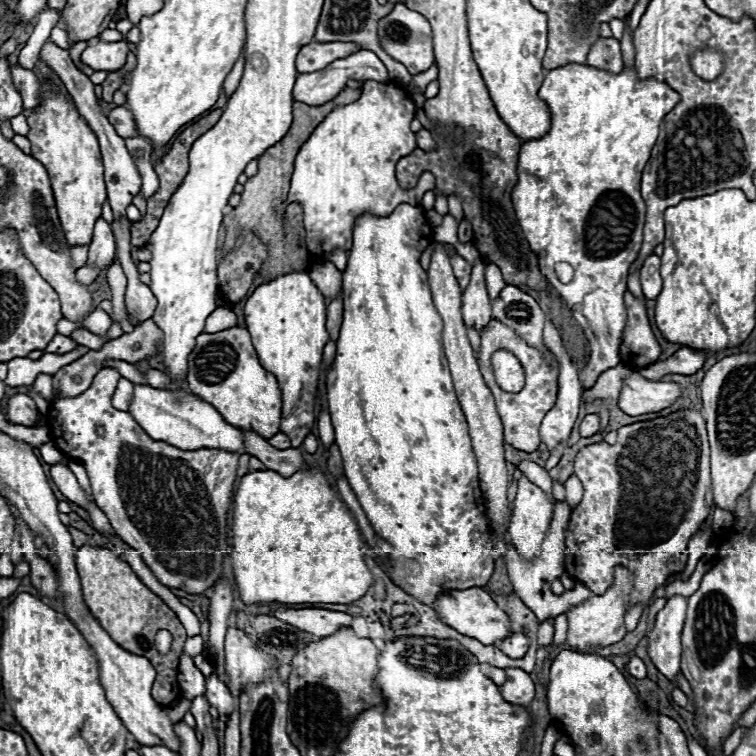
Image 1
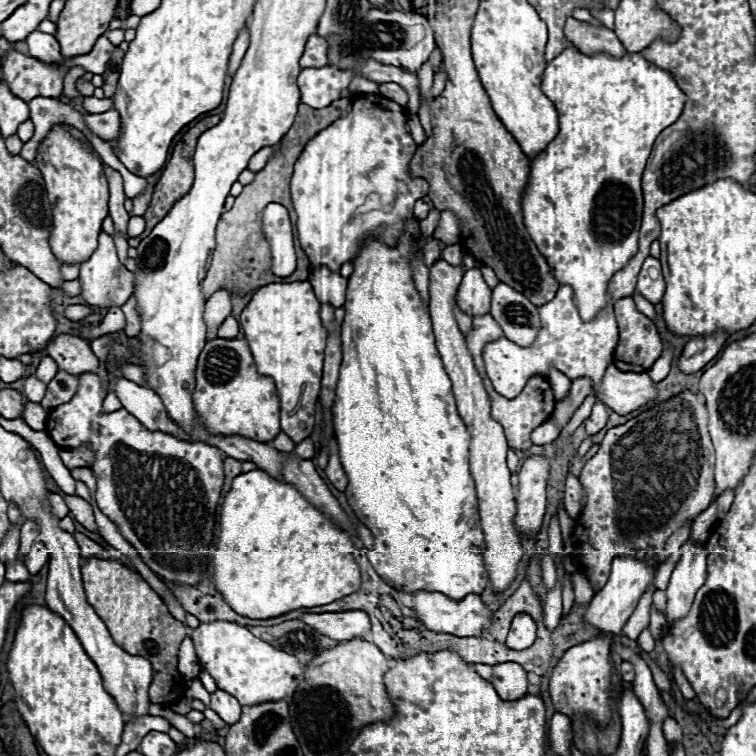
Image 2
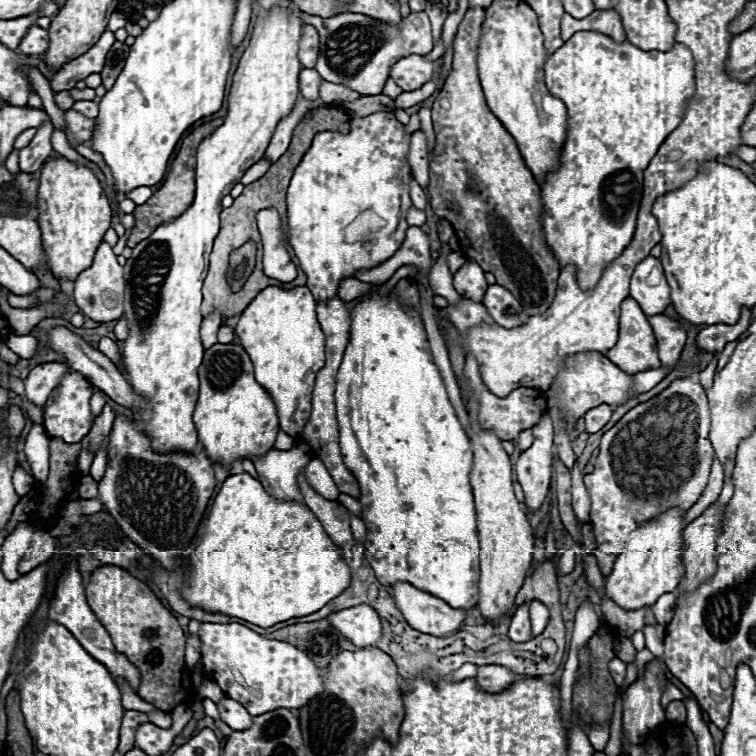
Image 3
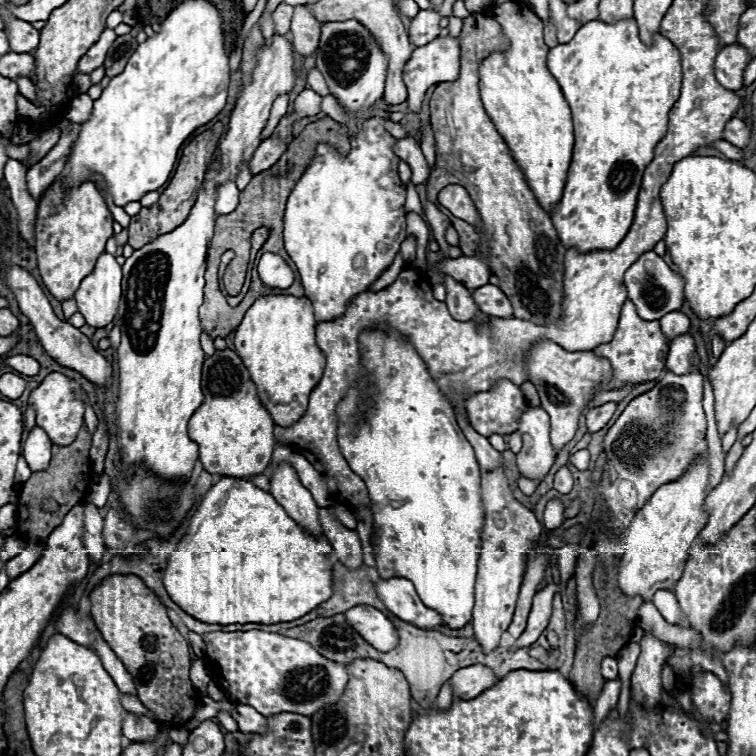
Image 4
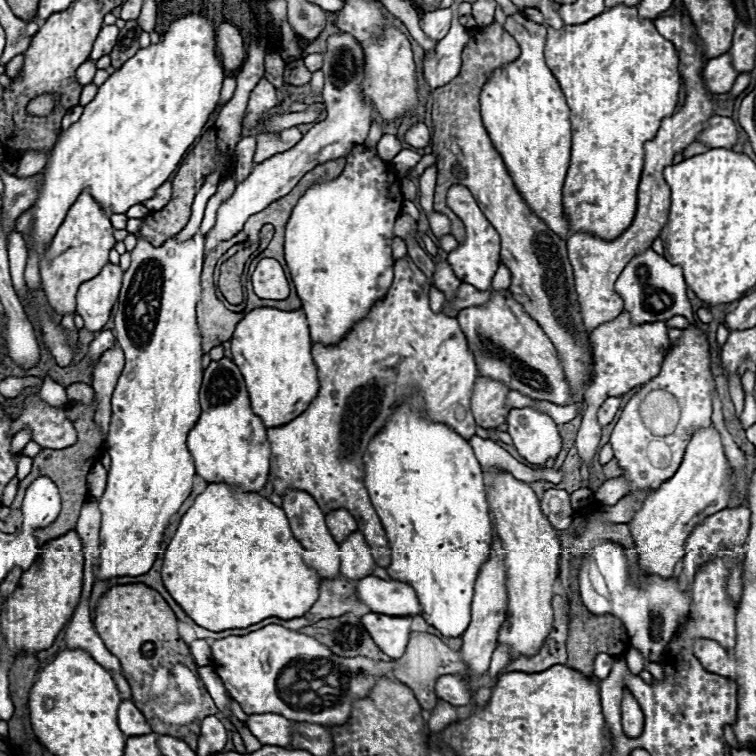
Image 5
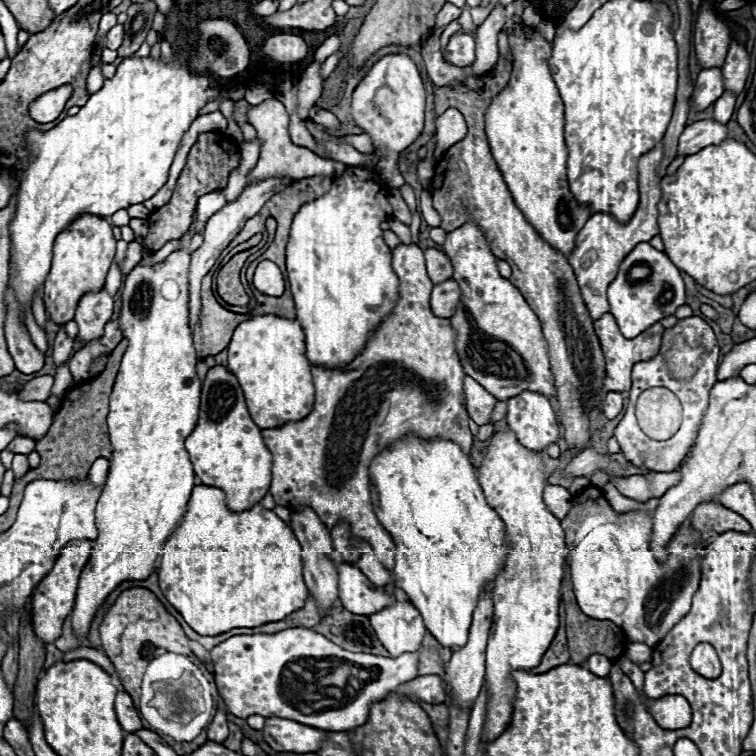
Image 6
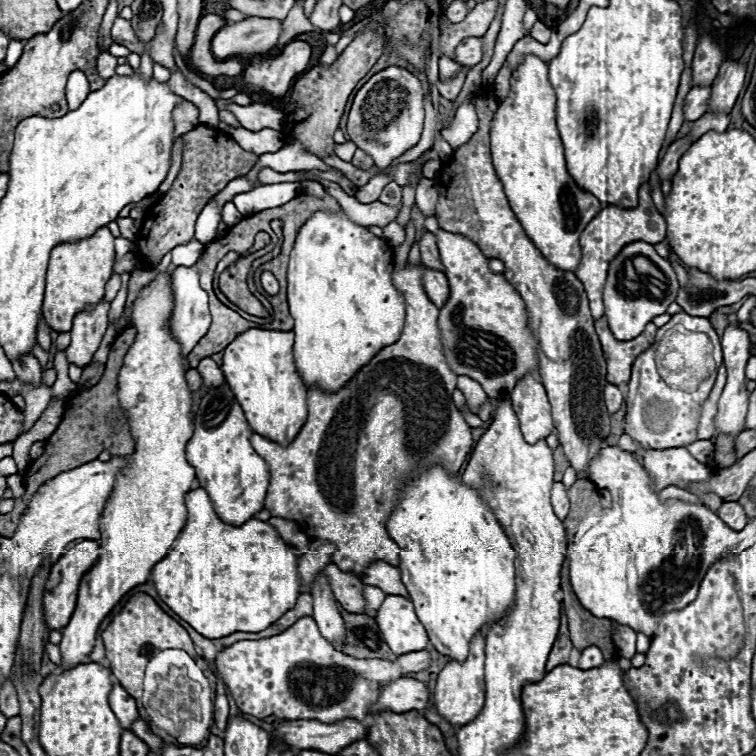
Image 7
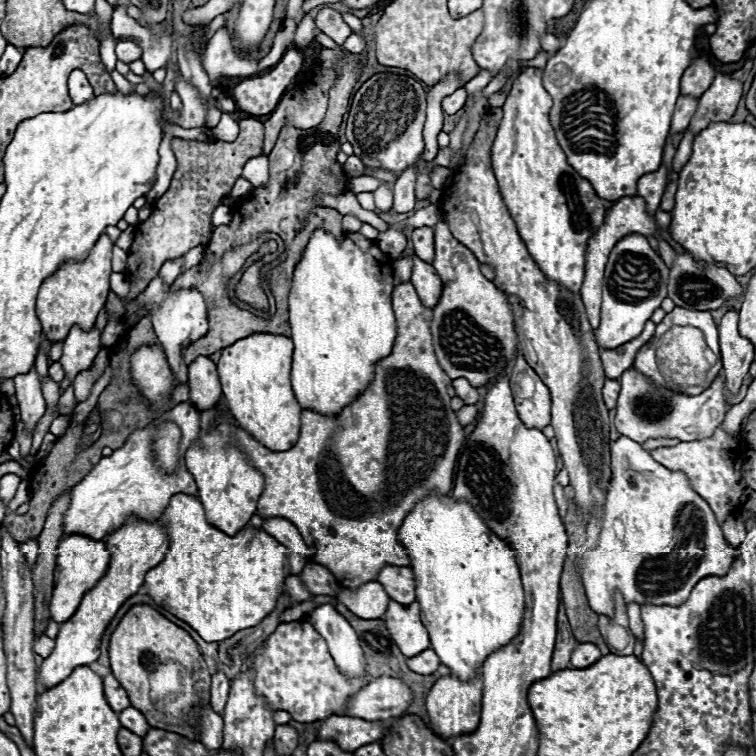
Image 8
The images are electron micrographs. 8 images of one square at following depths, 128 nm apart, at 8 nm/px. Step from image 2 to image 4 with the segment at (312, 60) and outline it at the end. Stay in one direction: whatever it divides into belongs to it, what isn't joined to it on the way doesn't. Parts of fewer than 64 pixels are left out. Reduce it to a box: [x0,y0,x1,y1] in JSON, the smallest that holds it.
[292,6,320,54]

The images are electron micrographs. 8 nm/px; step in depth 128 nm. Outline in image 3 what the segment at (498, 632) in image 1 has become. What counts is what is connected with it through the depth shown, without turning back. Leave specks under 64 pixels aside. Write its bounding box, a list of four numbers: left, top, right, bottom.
[390,582,468,636]

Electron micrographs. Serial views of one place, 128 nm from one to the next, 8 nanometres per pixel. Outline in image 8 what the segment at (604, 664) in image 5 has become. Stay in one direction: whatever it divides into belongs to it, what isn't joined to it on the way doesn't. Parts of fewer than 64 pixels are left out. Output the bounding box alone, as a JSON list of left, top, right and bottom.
[570,642,600,668]

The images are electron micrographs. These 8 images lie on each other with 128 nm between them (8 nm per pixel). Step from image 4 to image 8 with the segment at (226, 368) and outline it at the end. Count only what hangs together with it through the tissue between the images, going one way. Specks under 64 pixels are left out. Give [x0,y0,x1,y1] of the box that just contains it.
[184,408,264,536]

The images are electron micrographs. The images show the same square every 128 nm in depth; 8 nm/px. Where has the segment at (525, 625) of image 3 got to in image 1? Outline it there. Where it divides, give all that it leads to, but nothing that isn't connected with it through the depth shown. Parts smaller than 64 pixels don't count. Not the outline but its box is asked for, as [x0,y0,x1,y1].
[500,632,530,658]

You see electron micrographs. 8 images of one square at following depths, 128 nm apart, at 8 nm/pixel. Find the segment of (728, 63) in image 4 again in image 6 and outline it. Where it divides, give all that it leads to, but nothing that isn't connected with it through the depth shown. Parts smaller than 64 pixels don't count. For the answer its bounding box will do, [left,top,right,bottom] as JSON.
[690,68,724,112]

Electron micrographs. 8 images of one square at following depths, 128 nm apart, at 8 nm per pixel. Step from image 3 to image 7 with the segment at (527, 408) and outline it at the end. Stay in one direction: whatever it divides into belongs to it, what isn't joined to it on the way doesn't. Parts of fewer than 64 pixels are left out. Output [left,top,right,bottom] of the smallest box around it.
[458,376,488,414]

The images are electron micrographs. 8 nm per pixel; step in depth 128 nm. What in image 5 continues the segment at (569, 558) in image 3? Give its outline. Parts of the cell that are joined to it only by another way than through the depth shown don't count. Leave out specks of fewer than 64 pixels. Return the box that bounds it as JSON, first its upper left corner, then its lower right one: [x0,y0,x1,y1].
[488,646,510,678]

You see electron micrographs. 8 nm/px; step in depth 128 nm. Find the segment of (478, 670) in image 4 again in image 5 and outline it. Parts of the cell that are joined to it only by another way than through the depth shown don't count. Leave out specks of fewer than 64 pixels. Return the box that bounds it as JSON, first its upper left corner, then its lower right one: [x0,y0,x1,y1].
[434,676,470,706]

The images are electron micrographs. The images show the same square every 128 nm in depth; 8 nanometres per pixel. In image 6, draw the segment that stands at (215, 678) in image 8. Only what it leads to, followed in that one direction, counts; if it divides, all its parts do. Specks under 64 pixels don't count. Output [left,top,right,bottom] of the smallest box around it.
[208,710,228,742]

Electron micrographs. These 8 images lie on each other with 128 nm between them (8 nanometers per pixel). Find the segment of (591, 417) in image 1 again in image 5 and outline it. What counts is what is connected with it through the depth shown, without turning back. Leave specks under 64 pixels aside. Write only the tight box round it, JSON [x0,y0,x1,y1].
[598,396,620,426]

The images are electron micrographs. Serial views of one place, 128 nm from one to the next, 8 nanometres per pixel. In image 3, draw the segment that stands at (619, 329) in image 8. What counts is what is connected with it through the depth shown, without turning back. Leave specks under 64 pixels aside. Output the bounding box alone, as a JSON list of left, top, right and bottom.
[630,256,670,316]

